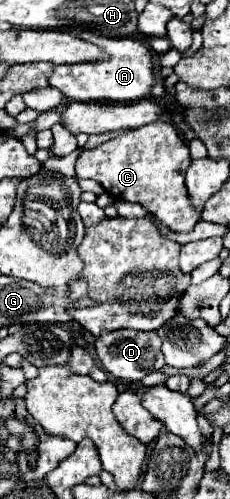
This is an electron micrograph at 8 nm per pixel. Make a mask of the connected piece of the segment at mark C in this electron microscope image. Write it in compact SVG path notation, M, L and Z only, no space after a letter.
M156 120L142 128L122 132L92 150L84 150L76 160L76 174L80 178L92 178L100 182L102 188L116 200L142 204L170 230L190 232L200 216L196 214L196 210L192 210L184 186L188 164L188 146L182 142L176 126Z

